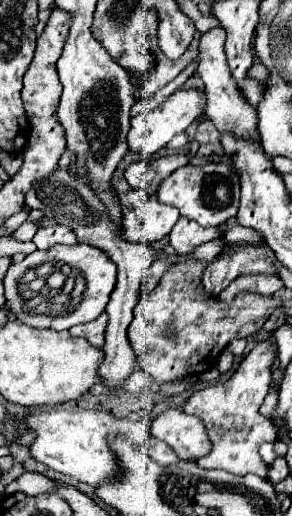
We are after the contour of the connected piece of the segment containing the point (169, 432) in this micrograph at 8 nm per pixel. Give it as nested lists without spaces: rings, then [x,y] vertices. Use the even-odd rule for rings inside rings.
[[[167,410],[153,420],[151,434],[167,442],[183,460],[197,460],[211,452],[211,440],[199,418],[183,410]]]

